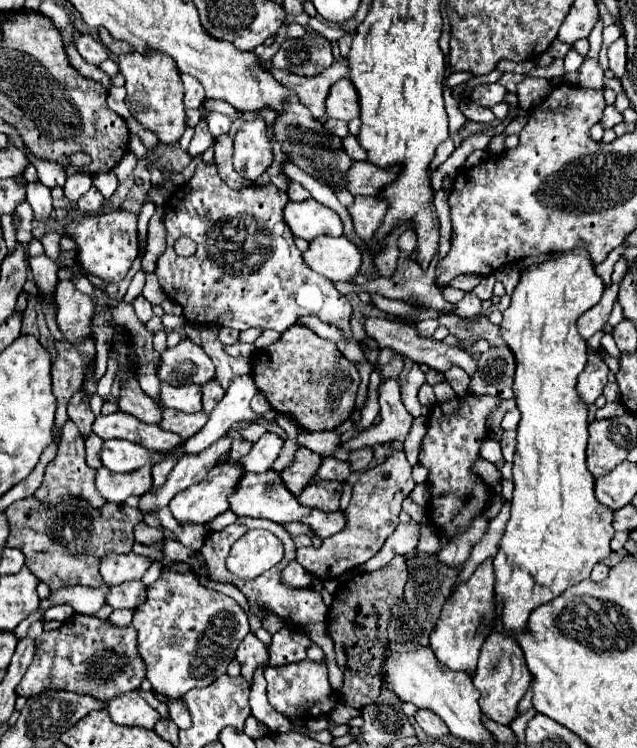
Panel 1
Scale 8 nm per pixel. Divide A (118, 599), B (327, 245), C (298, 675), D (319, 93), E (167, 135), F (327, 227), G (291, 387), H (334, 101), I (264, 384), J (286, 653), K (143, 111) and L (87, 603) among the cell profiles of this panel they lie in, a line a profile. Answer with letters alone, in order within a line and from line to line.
A
B
C
D
E K
F
G I
H
J
L

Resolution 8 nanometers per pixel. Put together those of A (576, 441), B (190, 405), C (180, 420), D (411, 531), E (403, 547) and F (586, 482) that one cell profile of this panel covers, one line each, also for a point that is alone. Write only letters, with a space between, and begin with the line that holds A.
A F
B
C
D E

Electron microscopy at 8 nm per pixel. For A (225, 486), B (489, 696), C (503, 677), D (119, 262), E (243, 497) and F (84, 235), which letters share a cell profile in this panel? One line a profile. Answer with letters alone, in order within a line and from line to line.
A
B C
D F
E

